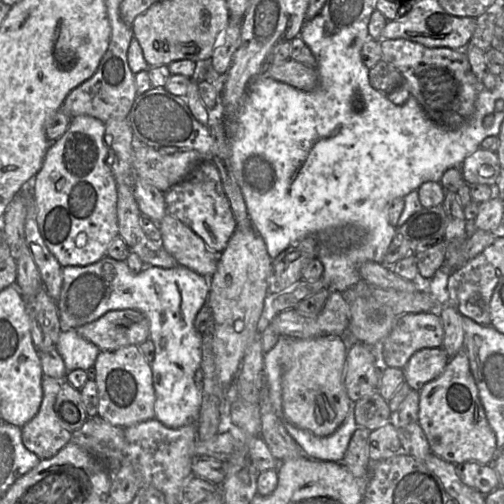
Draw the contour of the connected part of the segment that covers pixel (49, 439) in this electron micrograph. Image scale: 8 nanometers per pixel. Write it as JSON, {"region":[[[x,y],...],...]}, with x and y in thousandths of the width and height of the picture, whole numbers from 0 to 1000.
{"region":[[[85,744],[85,792],[73,821],[42,847],[48,885],[79,911],[111,903],[139,879],[143,859],[127,849],[107,813],[123,756]]]}

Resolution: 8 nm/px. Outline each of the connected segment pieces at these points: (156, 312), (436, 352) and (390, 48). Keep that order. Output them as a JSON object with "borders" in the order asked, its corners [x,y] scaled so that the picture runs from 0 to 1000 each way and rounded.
{"borders":[[[[214,506],[173,528],[131,528],[123,532],[123,548],[125,565],[111,597],[119,655],[153,655],[220,615],[266,613],[284,621],[296,637],[296,673],[308,688],[308,706],[300,720],[310,784],[308,831],[339,851],[391,839],[401,788],[387,744],[401,714],[401,667],[387,653],[385,637],[393,619],[413,601],[417,554],[359,526],[343,532],[286,528],[280,540],[262,542],[250,518],[228,516]]],[[[877,688],[839,690],[823,698],[798,732],[804,762],[831,780],[847,760],[875,744],[891,714]]],[[[758,77],[758,119],[772,123],[798,147],[813,187],[837,212],[845,230],[881,258],[905,258],[938,228],[942,200],[960,175],[937,143],[923,99],[849,95],[808,77]]]]}

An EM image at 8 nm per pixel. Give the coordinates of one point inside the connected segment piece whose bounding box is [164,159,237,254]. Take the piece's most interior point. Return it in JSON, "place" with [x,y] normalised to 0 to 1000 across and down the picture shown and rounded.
{"place":[395,399]}

